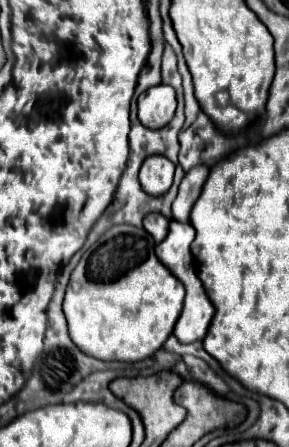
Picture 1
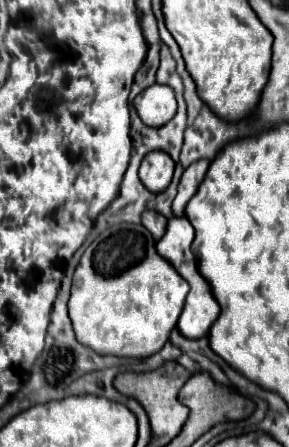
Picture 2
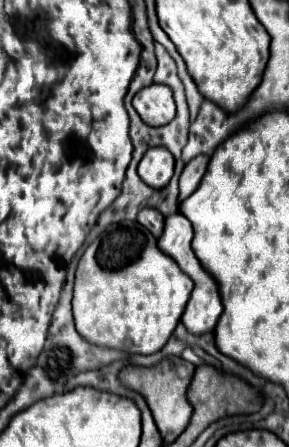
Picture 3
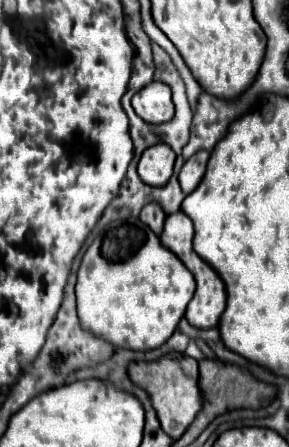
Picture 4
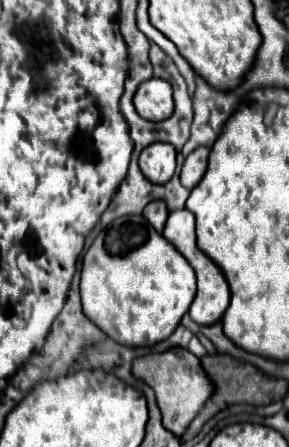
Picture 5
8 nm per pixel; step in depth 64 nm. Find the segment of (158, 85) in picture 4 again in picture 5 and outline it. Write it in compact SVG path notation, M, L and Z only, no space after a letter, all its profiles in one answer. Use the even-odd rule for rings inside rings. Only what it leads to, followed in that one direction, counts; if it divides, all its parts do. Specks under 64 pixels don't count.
M162 78L144 80L134 94L134 106L146 120L160 122L170 118L174 112L172 86Z

